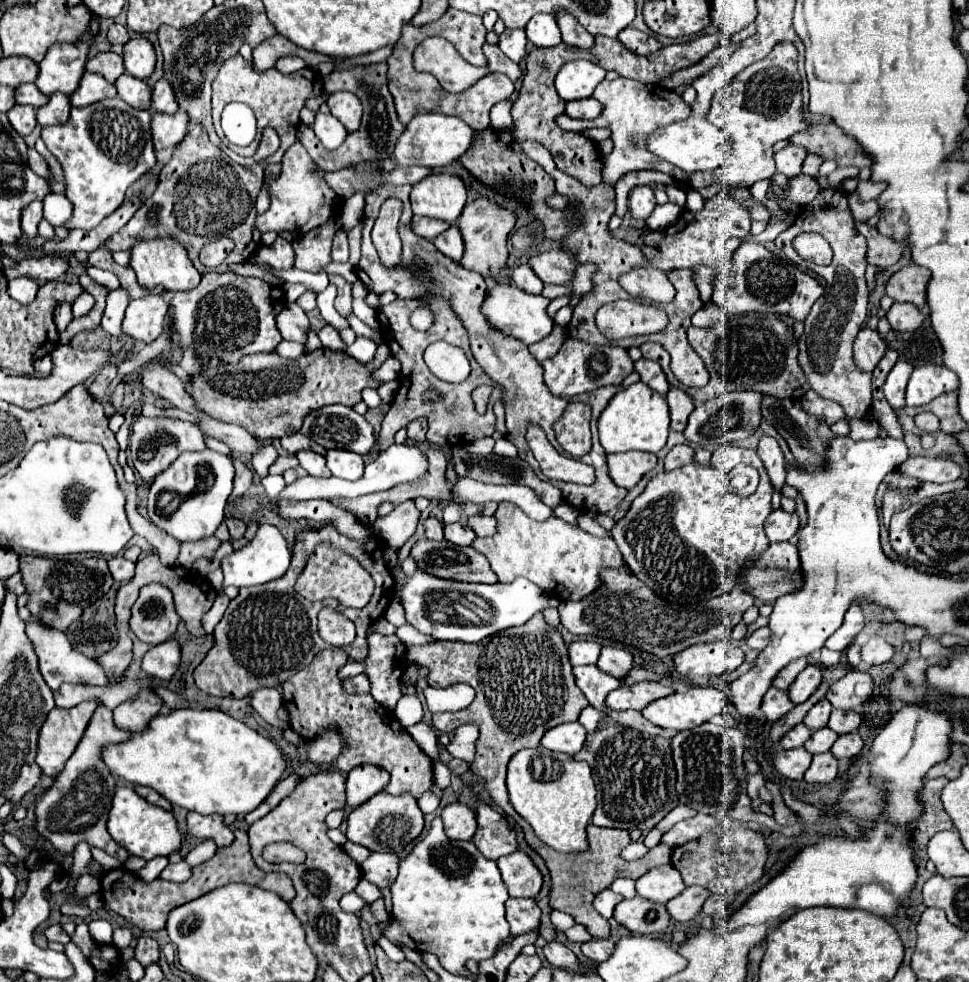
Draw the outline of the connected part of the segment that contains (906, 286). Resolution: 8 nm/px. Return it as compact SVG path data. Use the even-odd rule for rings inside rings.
M916 264L904 266L886 284L886 294L894 302L912 302L920 310L926 308L926 286L930 280L930 270Z

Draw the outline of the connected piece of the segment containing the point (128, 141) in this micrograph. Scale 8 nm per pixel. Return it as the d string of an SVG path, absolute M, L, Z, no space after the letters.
M122 98L72 108L68 122L42 128L42 140L62 166L64 194L74 206L72 218L64 226L68 230L92 230L98 226L102 218L112 214L124 202L126 190L156 164L150 112L134 110Z

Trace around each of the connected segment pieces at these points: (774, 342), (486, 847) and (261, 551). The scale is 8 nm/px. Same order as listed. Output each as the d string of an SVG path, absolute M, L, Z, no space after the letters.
M734 316L728 320L728 332L724 328L688 328L688 342L690 346L700 354L700 358L706 364L706 370L710 372L710 384L704 388L684 388L675 378L670 369L669 353L659 344L646 342L640 346L642 356L648 360L656 360L668 377L672 386L682 388L694 402L706 402L712 400L724 392L732 390L754 390L762 392L774 398L802 398L810 384L806 382L806 376L802 374L802 368L798 364L798 342L794 338L794 328L788 328L780 318L776 316Z
M476 798L474 802L478 830L472 838L476 848L488 858L498 860L506 854L512 854L518 848L516 832L510 828L510 822L498 814L490 804Z
M262 524L256 532L256 536L240 550L234 550L228 554L228 558L222 560L222 572L224 572L224 586L256 586L256 584L266 584L270 580L280 578L288 566L290 566L290 552L284 536L276 526Z

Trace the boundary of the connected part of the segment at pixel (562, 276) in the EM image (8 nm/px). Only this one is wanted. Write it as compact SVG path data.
M546 250L532 254L528 258L530 268L544 284L564 284L568 286L574 274L574 256L564 250Z

